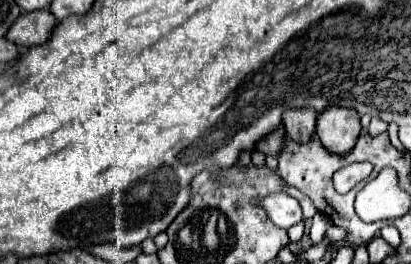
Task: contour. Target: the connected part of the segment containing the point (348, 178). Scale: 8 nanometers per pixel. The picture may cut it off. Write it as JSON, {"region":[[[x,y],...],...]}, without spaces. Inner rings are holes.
{"region":[[[369,162],[349,164],[349,166],[339,169],[333,174],[335,190],[337,190],[339,194],[347,194],[353,186],[357,186],[357,184],[363,182],[363,180],[367,180],[371,172],[373,172],[373,164],[369,164]]]}

